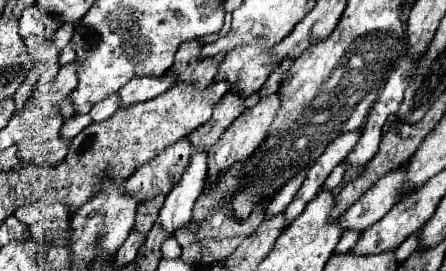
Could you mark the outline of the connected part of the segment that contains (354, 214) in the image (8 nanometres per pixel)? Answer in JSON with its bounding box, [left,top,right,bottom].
[340,167,406,231]

